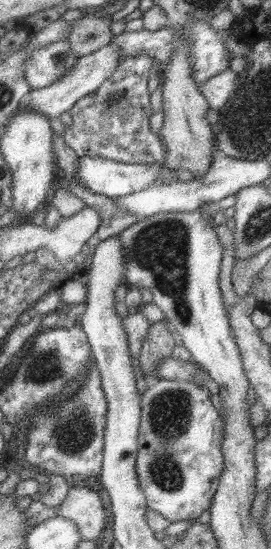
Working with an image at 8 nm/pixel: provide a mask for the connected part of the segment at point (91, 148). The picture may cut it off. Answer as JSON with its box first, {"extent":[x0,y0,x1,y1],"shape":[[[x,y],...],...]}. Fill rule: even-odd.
{"extent":[64,55,166,166],"shape":[[[130,55],[120,59],[118,67],[114,68],[109,79],[102,82],[94,92],[80,98],[70,109],[72,124],[64,128],[64,144],[68,146],[76,157],[100,157],[123,162],[124,164],[157,164],[164,166],[166,148],[157,134],[150,132],[149,117],[152,111],[149,103],[150,94],[147,92],[148,76],[154,70],[153,59],[146,55]]]}

